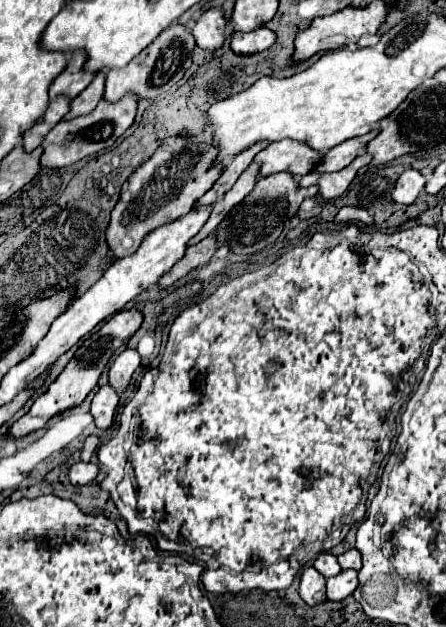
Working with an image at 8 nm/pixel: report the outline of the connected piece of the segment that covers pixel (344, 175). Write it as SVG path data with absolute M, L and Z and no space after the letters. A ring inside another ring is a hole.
M360 152L358 158L352 162L352 166L346 166L344 170L340 170L340 172L332 172L332 174L310 172L310 174L306 174L306 176L300 180L300 186L302 186L302 188L318 186L320 196L326 198L326 200L338 198L338 196L342 196L342 194L348 190L348 186L350 186L350 182L354 180L356 172L358 172L362 166L366 166L366 164L370 162L370 158L372 158L370 154Z

